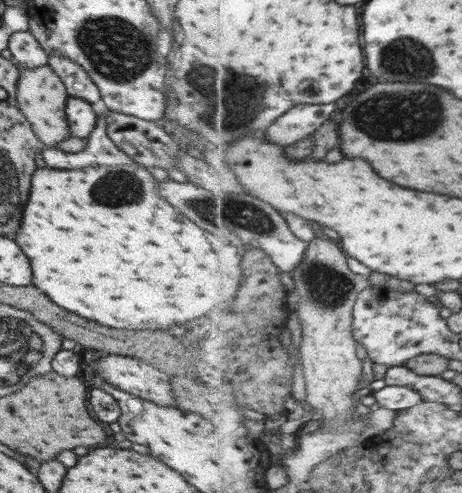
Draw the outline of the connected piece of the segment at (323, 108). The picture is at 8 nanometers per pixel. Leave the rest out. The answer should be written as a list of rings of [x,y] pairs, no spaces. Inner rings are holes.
[[[300,104],[288,112],[288,116],[282,116],[268,132],[268,140],[276,140],[276,144],[296,144],[304,140],[306,136],[318,132],[336,112],[336,104]]]

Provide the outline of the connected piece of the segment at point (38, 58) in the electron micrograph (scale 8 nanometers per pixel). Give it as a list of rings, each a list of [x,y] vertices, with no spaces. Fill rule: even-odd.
[[[29,31],[12,33],[8,39],[8,50],[18,62],[21,70],[40,68],[48,61],[47,52],[42,49]]]

